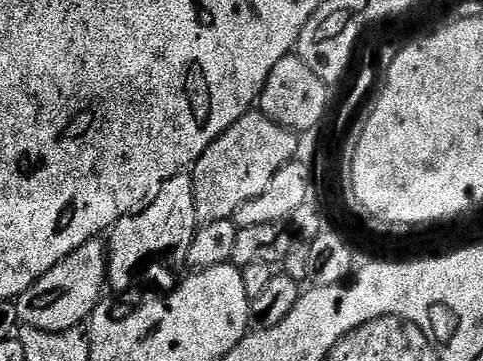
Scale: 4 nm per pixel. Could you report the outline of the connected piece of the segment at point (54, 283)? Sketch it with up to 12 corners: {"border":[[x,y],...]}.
{"border":[[81,244],[17,299],[23,326],[82,327],[101,304],[107,244]]}

